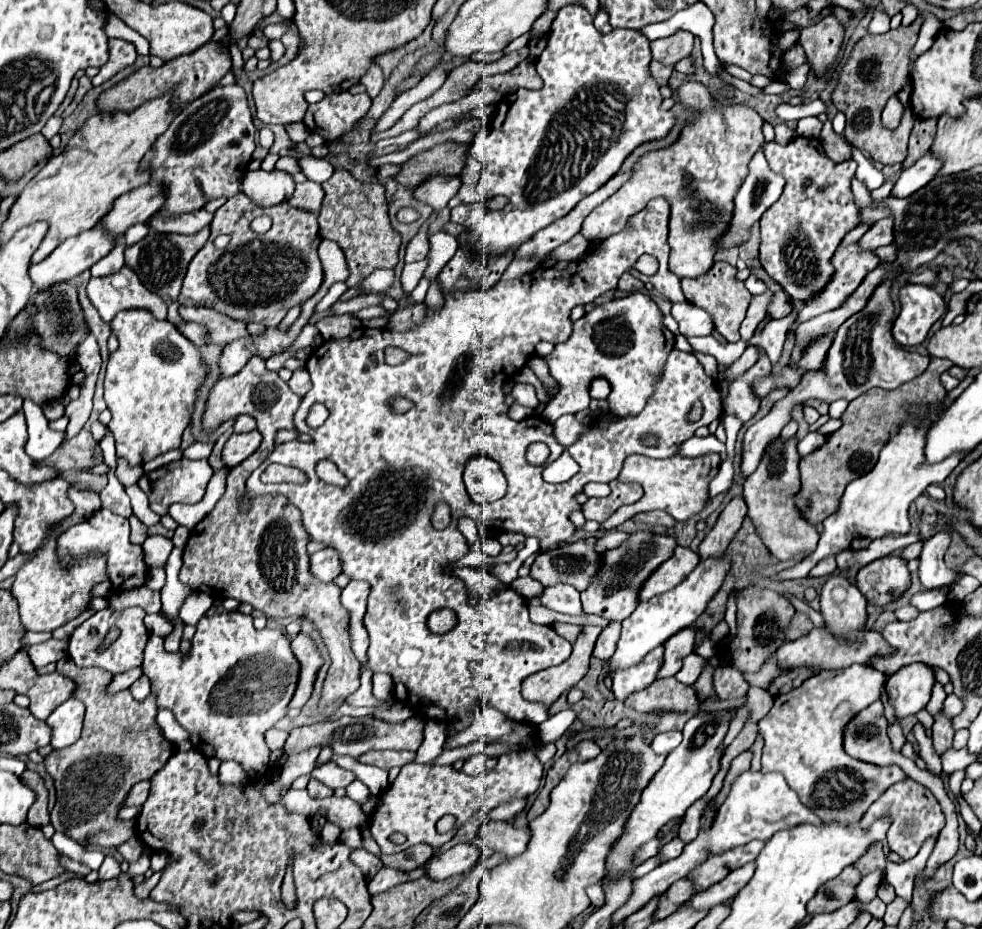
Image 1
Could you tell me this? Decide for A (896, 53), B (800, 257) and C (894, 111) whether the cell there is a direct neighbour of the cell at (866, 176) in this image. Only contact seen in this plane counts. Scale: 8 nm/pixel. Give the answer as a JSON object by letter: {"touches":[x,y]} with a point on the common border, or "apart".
{"A":{"touches":[859,148]},"B":{"touches":[857,166]},"C":"apart"}

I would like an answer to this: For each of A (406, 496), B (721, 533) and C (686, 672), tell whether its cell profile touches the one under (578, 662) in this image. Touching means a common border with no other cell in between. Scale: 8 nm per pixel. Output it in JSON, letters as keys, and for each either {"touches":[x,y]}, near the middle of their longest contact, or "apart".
{"A":{"touches":[535,673]},"B":"apart","C":"apart"}

